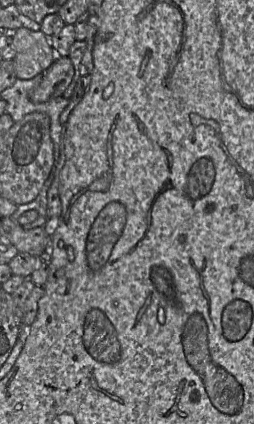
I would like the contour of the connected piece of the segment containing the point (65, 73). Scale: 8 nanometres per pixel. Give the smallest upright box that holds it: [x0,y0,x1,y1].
[30,57,74,104]

